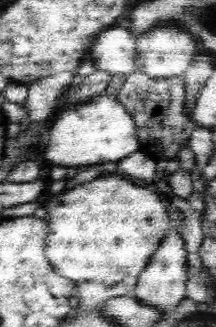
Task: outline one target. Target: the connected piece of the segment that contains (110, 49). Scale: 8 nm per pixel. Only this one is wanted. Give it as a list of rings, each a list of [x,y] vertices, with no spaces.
[[[110,27],[103,31],[91,46],[90,56],[95,70],[105,70],[112,75],[129,75],[137,71],[137,37],[128,29]]]

